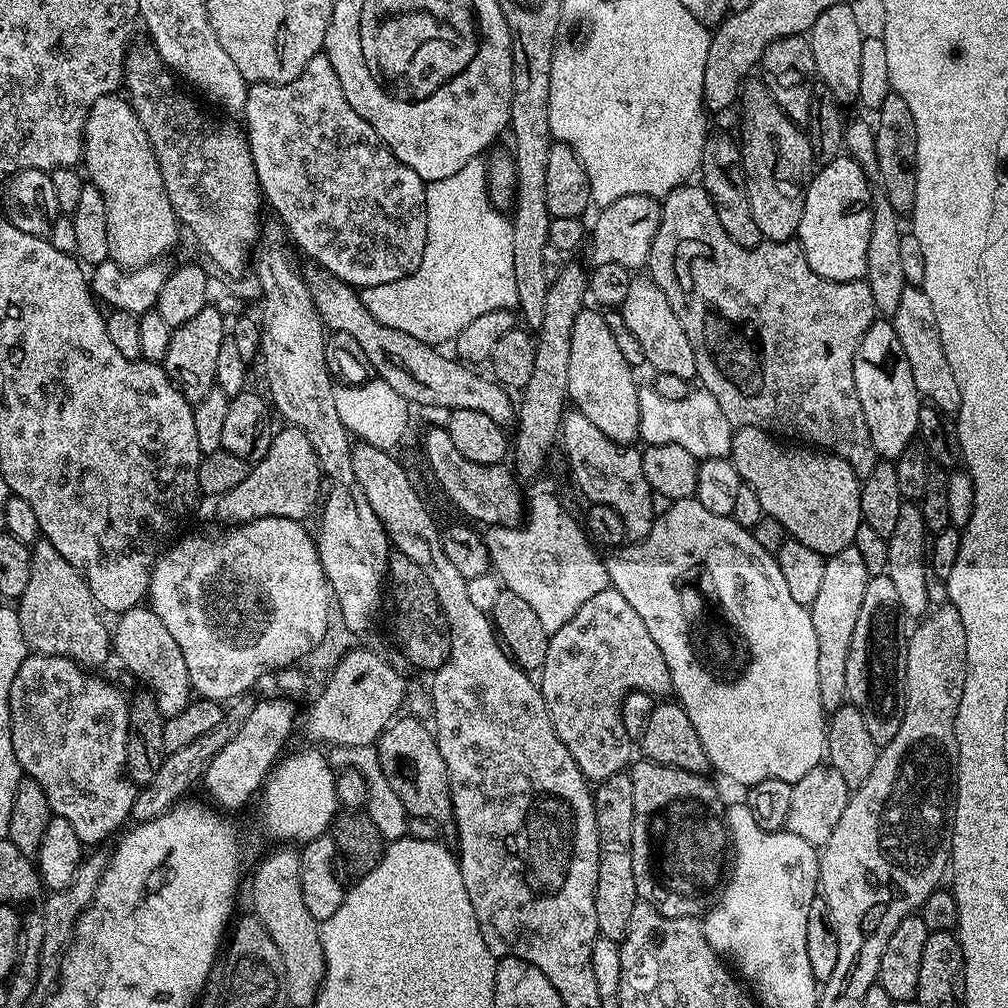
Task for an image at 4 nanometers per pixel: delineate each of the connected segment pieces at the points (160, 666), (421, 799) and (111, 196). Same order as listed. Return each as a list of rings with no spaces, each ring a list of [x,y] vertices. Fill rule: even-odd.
[[[141,606],[119,613],[115,620],[116,628],[114,624],[110,632],[110,648],[115,659],[117,656],[148,687],[145,689],[165,718],[182,714],[194,696],[192,683],[186,670],[186,658],[182,658],[182,650],[178,650],[178,642],[174,642],[162,618],[154,614],[152,607]]]
[[[399,717],[381,732],[376,742],[380,768],[411,817],[430,819],[439,827],[449,827],[453,820],[449,768],[443,761],[433,731],[429,727],[427,729],[421,719],[409,717]]]
[[[123,95],[98,98],[88,111],[82,168],[106,201],[108,259],[131,270],[164,258],[160,256],[176,244],[176,212],[170,206],[162,170],[146,138],[146,130],[142,130],[138,114],[134,114],[131,103]]]

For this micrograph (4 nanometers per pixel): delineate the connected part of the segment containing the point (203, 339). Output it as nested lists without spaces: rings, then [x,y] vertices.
[[[214,306],[198,310],[198,314],[190,318],[190,322],[182,322],[182,326],[173,328],[170,350],[166,350],[162,367],[168,373],[168,377],[176,383],[177,388],[184,393],[189,404],[194,406],[199,400],[206,398],[206,394],[214,391],[218,350],[222,350],[224,339],[226,339],[226,316]]]

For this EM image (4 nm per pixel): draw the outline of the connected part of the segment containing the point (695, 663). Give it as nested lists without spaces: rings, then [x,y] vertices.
[[[694,498],[671,501],[668,509],[657,515],[650,534],[646,534],[639,542],[629,543],[613,552],[616,553],[606,560],[608,583],[618,590],[618,594],[622,594],[622,598],[626,598],[626,602],[630,602],[630,606],[634,606],[638,618],[646,622],[650,638],[654,638],[658,650],[662,650],[662,658],[666,658],[666,666],[670,666],[672,692],[686,710],[694,730],[698,730],[698,738],[702,738],[702,750],[706,750],[709,765],[743,786],[757,784],[766,778],[795,782],[807,771],[820,766],[826,756],[826,713],[819,697],[817,635],[814,634],[809,609],[790,598],[790,589],[782,579],[782,570],[778,570],[775,555],[762,550],[762,546],[754,542],[751,531],[743,528],[737,520],[731,516],[710,514],[710,510],[706,510],[706,506]]]

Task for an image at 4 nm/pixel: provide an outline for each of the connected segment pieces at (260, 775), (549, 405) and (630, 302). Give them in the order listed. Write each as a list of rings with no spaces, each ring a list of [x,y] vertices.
[[[288,698],[279,699],[255,701],[238,734],[234,734],[234,738],[230,738],[230,742],[226,742],[226,746],[222,746],[222,750],[218,750],[218,754],[214,754],[209,762],[202,785],[212,795],[213,805],[221,804],[216,805],[221,809],[238,808],[263,789],[268,773],[285,751],[284,743],[291,736],[292,727],[298,724],[298,712],[296,716],[296,708],[292,705],[295,703]]]
[[[569,263],[548,286],[542,326],[535,337],[534,370],[530,374],[530,382],[526,382],[522,390],[524,401],[521,404],[519,401],[518,404],[520,429],[517,430],[516,436],[514,432],[514,472],[521,481],[532,480],[543,470],[544,458],[552,442],[556,442],[558,438],[560,421],[563,420],[566,405],[569,403],[570,338],[574,334],[574,320],[586,306],[588,277],[587,271],[583,272],[578,265]]]
[[[633,279],[630,294],[626,294],[626,302],[622,302],[618,311],[622,314],[626,326],[630,326],[630,334],[634,334],[634,338],[638,338],[638,346],[642,346],[645,361],[649,365],[652,363],[656,372],[675,374],[677,378],[686,378],[691,381],[696,376],[694,346],[690,346],[690,338],[686,338],[686,334],[682,330],[682,322],[678,322],[678,314],[674,314],[674,310],[670,310],[670,302],[666,298],[666,294],[662,294],[662,290],[658,290],[658,286],[652,279],[643,279]]]

